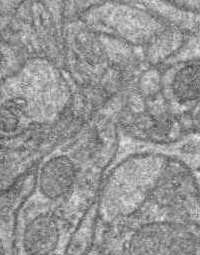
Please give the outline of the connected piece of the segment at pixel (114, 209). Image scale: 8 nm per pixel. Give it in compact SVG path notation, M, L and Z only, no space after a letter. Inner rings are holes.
M147 155L147 156L132 156L118 165L108 179L103 183L98 196L98 217L110 225L118 218L124 218L134 213L147 199L149 194L156 187L159 178L161 177L169 159L162 155Z

